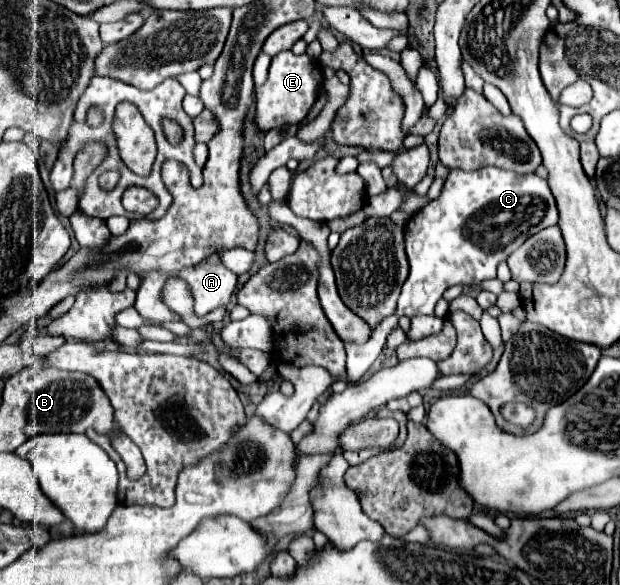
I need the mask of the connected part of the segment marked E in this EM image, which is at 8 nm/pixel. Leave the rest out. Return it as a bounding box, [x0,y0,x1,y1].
[255,50,323,132]

